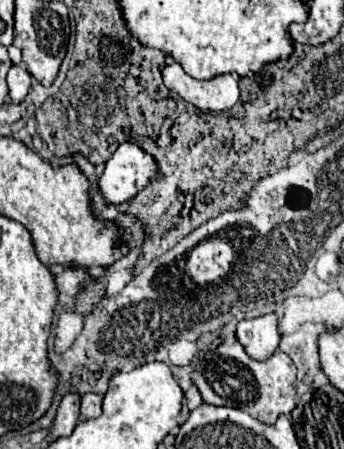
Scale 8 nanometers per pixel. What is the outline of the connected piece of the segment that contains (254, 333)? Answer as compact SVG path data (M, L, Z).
M270 313L258 319L240 321L236 327L236 339L250 357L254 357L256 361L266 361L266 357L272 357L276 353L280 343L278 317Z

